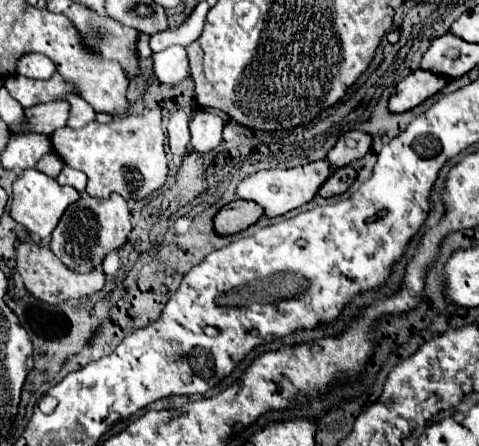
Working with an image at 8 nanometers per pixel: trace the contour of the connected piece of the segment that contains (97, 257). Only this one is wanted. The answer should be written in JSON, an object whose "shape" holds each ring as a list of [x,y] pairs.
{"shape":[[[82,194],[78,202],[70,204],[60,218],[58,226],[52,232],[50,250],[60,258],[64,266],[68,266],[74,272],[88,274],[88,270],[96,270],[102,266],[102,260],[116,248],[122,248],[128,240],[128,234],[132,230],[130,224],[130,210],[126,200],[120,194],[112,194],[106,200],[90,198],[88,194]]]}

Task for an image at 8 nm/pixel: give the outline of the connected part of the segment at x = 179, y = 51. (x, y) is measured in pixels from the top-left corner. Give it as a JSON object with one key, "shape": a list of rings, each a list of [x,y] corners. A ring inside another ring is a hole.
{"shape":[[[170,46],[152,55],[156,78],[164,84],[180,84],[188,76],[188,58],[184,46]]]}

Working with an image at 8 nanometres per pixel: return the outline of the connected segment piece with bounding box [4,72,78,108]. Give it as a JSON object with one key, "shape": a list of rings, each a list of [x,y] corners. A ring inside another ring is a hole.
{"shape":[[[56,72],[54,78],[48,80],[30,80],[18,74],[8,76],[4,84],[14,100],[20,102],[22,108],[30,108],[42,102],[52,102],[52,100],[66,100],[68,94],[78,94],[74,86],[66,86],[62,82],[62,76]]]}

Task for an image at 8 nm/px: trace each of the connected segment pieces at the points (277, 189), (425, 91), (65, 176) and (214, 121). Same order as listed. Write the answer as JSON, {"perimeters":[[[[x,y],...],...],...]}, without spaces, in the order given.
{"perimeters":[[[[324,160],[306,164],[306,166],[298,166],[298,168],[290,168],[290,170],[262,170],[262,172],[248,176],[246,180],[242,180],[238,184],[238,196],[244,200],[258,202],[264,208],[264,214],[268,218],[276,218],[276,216],[282,216],[282,214],[310,202],[316,196],[316,192],[320,190],[320,186],[326,182],[330,172],[332,172],[332,168]]],[[[416,70],[410,76],[406,76],[390,96],[390,110],[392,112],[406,112],[436,92],[440,92],[450,80],[442,78],[440,74],[428,72],[428,70]]],[[[64,166],[56,180],[58,180],[60,184],[68,184],[68,186],[76,188],[78,192],[84,192],[84,188],[86,188],[86,174],[80,172],[80,170],[74,170],[74,168],[70,168],[70,166]]],[[[196,112],[190,122],[190,134],[192,134],[192,148],[198,154],[206,154],[214,150],[222,142],[222,128],[224,122],[220,116],[212,112]]]]}

